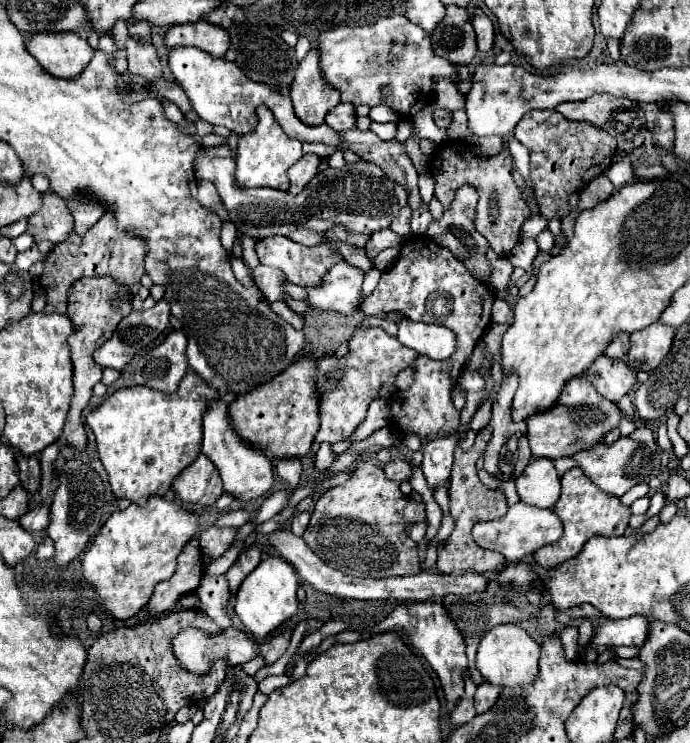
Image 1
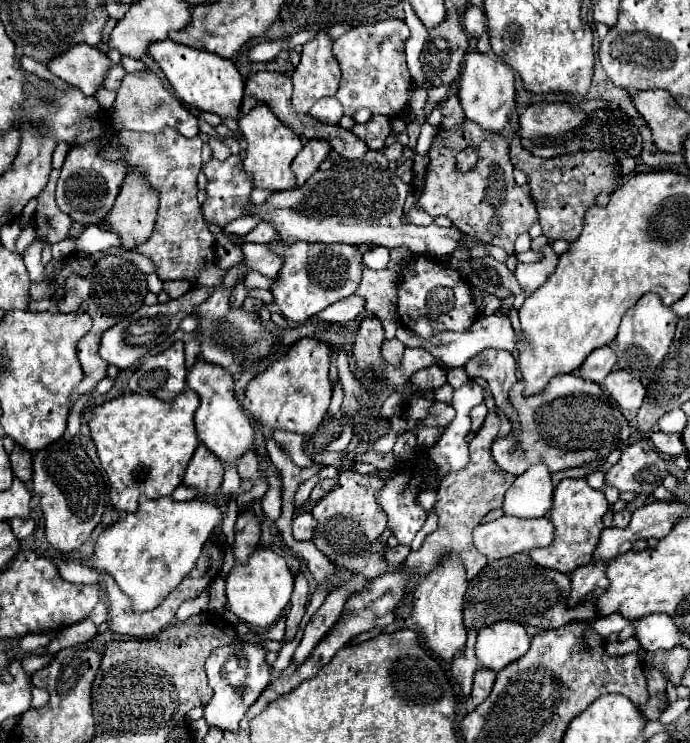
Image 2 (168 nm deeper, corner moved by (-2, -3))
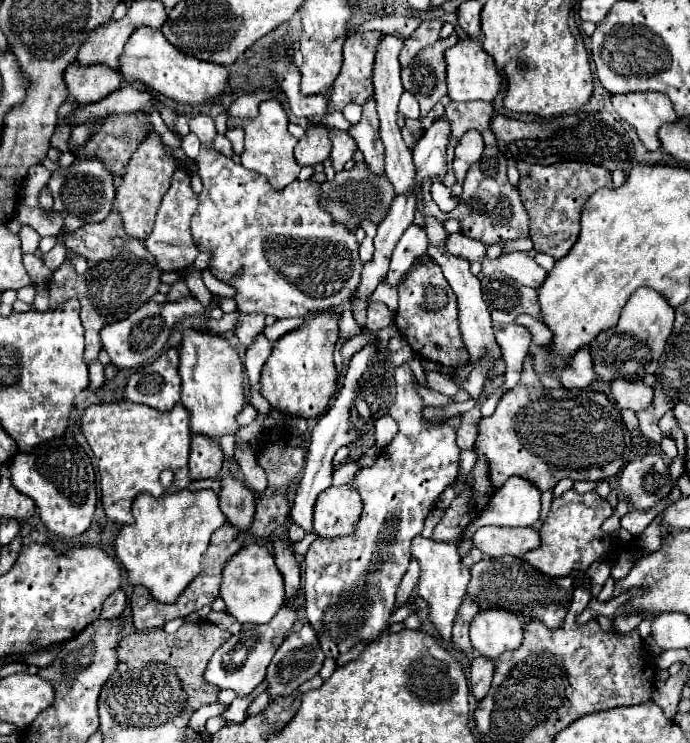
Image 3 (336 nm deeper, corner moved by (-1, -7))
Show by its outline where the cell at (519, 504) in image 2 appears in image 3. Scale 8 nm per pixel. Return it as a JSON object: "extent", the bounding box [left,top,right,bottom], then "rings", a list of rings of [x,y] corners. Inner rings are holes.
{"extent":[463,477,541,539],"rings":[[[511,477],[499,487],[485,511],[467,527],[463,539],[469,539],[479,527],[505,525],[505,527],[533,527],[541,513],[541,491],[523,477]]]}

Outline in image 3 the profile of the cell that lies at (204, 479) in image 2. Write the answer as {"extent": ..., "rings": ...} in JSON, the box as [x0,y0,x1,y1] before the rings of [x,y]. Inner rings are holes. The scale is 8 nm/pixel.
{"extent":[189,435,223,481],"rings":[[[203,435],[191,437],[191,455],[189,455],[189,477],[191,481],[217,477],[223,465],[223,451],[219,441],[207,439]]]}

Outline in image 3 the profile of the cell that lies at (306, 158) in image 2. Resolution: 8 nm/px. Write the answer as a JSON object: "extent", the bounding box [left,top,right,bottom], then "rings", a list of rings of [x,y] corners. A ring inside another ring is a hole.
{"extent":[295,127,331,167],"rings":[[[309,127],[303,139],[295,147],[295,161],[299,167],[315,167],[329,159],[331,141],[327,135],[327,127]]]}

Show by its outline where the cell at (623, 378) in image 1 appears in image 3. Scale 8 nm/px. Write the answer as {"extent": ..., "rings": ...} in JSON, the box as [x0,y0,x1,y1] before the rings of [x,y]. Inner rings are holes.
{"extent":[611,379,653,411],"rings":[[[613,379],[611,381],[611,397],[615,399],[617,407],[643,411],[653,401],[653,389],[643,381],[627,381],[627,379]]]}

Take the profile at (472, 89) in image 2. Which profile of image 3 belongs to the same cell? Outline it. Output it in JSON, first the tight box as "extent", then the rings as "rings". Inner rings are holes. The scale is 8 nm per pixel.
{"extent":[445,39,503,103],"rings":[[[463,39],[455,47],[451,47],[445,55],[447,61],[447,85],[449,85],[449,97],[453,101],[487,101],[493,103],[501,91],[503,77],[499,75],[495,61],[491,55],[483,51],[479,41],[475,39]]]}

